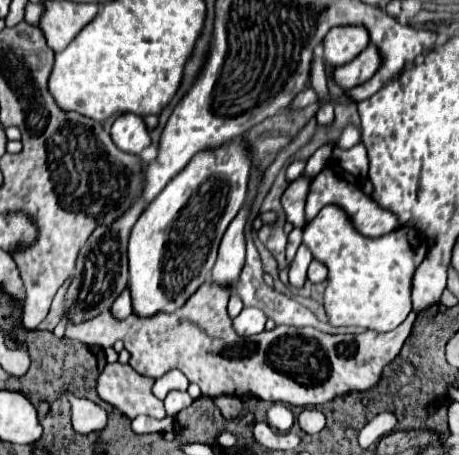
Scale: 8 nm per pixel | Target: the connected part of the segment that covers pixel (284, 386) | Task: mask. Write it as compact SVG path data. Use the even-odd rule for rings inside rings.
M210 280L204 282L182 308L170 314L162 312L146 318L130 314L124 320L116 320L110 310L104 310L92 320L68 324L66 338L102 348L110 348L112 342L122 340L130 352L130 366L136 372L156 378L178 368L190 382L196 382L202 396L208 398L220 394L242 396L242 392L250 390L256 398L268 402L318 406L330 402L334 396L372 388L382 368L398 356L416 320L416 312L410 312L410 316L390 332L324 334L316 328L276 326L254 338L242 338L226 314L230 294L232 288Z

